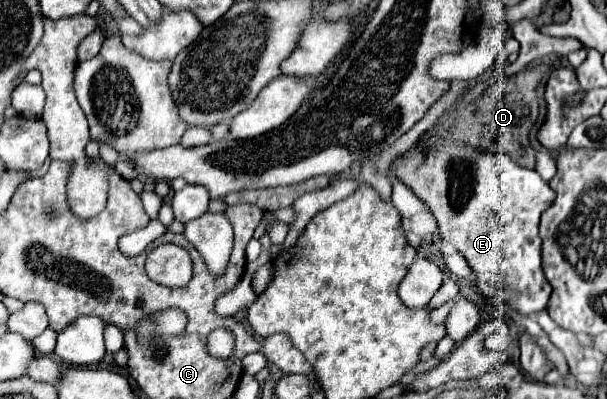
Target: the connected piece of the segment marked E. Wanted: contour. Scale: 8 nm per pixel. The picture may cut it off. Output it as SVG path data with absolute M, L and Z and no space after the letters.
M435 131L427 133L429 137L419 141L401 157L393 159L389 171L403 181L421 201L431 207L441 231L441 248L444 251L459 251L471 265L477 275L479 291L491 301L499 303L497 277L501 277L511 289L519 293L511 293L509 303L523 315L533 315L543 311L551 297L551 283L547 281L541 265L541 237L539 237L539 217L545 209L551 207L555 199L555 191L547 181L539 177L537 171L525 169L515 163L507 153L481 153L469 145L453 145L455 141L447 137L439 137Z

